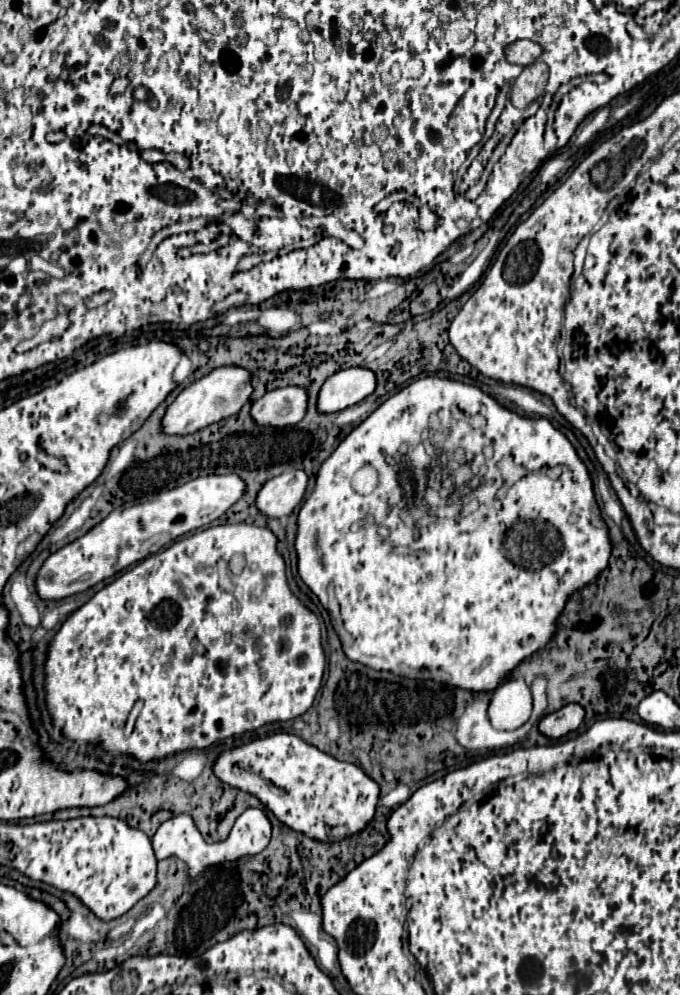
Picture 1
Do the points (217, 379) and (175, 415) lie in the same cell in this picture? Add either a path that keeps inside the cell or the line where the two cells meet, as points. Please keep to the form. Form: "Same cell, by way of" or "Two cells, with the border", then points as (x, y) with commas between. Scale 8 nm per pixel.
Same cell, by way of (196, 410)

